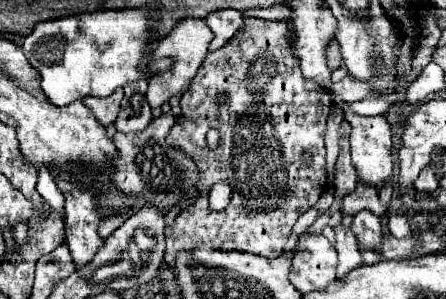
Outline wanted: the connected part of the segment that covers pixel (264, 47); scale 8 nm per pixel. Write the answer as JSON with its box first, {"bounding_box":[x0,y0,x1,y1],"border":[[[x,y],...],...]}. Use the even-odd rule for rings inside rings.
{"bounding_box":[165,17,333,273],"border":[[[247,17],[245,25],[231,37],[231,41],[227,41],[221,49],[207,53],[189,89],[191,91],[185,91],[181,97],[183,113],[175,127],[169,131],[167,141],[175,147],[181,147],[197,163],[201,173],[201,199],[193,203],[193,207],[187,207],[183,213],[179,213],[173,227],[165,229],[165,261],[169,271],[173,273],[173,261],[181,253],[179,245],[211,245],[221,249],[223,243],[233,241],[235,249],[241,253],[255,253],[269,259],[283,255],[283,247],[293,231],[293,225],[307,209],[317,203],[327,185],[325,131],[327,117],[333,111],[331,93],[317,83],[303,79],[299,59],[293,55],[291,27],[287,27],[287,21],[265,21],[257,17]],[[221,91],[227,93],[227,101],[221,107],[213,107],[213,97]],[[213,127],[219,129],[221,141],[215,151],[209,151],[205,145],[205,133]],[[303,151],[313,153],[313,163],[309,167],[299,163]],[[219,181],[227,181],[233,187],[233,197],[225,211],[215,213],[207,203],[207,193]]]}

